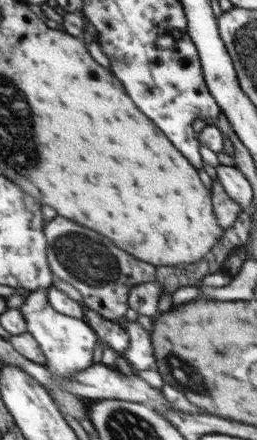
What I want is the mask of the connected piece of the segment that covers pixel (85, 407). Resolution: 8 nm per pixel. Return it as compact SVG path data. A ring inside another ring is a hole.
M38 289L38 291L31 292L20 308L26 315L29 333L32 333L38 339L42 348L44 348L44 352L46 352L46 358L48 358L46 366L56 374L56 381L47 386L52 396L54 396L54 400L57 401L62 411L72 415L78 421L81 417L91 419L91 405L93 402L89 398L70 393L66 384L78 372L93 366L94 353L96 353L96 347L98 347L101 339L97 335L97 331L86 320L60 313L54 308L49 295L50 289Z

